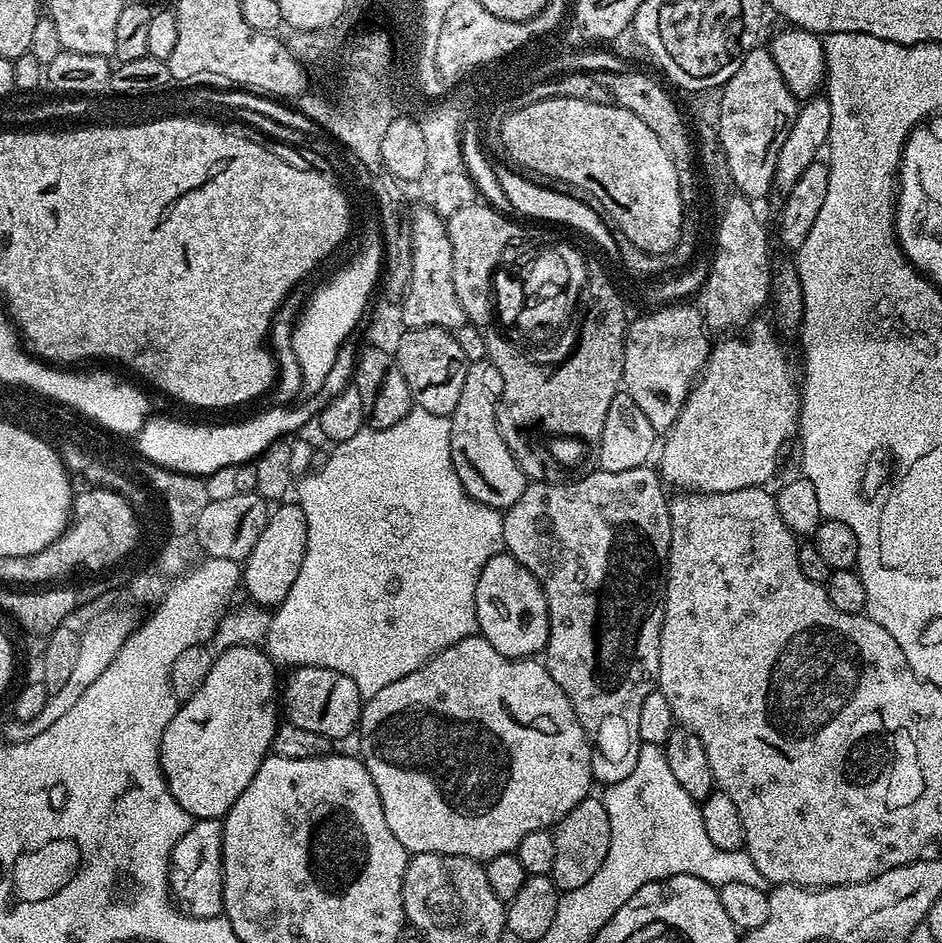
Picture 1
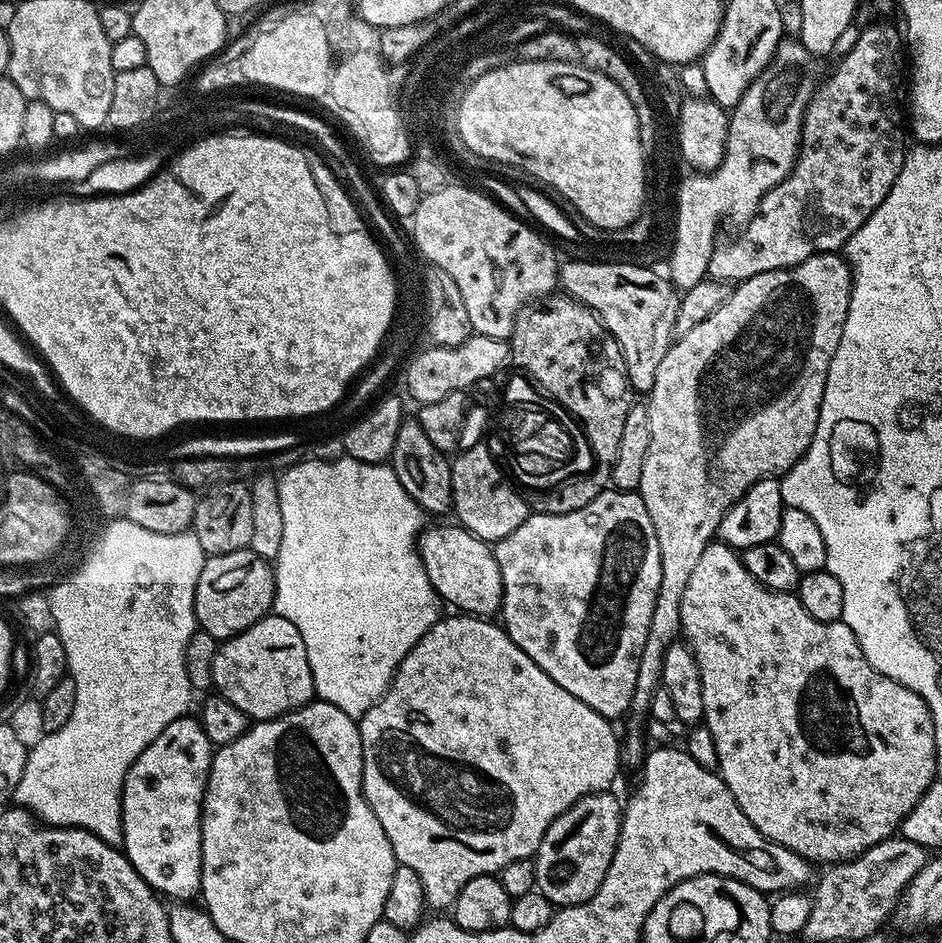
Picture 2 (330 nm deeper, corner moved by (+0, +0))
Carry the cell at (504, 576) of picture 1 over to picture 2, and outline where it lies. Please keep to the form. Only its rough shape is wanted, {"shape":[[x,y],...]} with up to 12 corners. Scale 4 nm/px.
{"shape":[[459,526],[425,527],[426,574],[453,609],[492,618],[504,602],[495,551]]}

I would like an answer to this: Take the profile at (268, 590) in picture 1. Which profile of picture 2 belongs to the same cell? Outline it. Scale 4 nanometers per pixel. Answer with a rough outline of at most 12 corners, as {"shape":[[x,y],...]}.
{"shape":[[247,547],[207,557],[199,631],[223,642],[273,611],[273,565]]}

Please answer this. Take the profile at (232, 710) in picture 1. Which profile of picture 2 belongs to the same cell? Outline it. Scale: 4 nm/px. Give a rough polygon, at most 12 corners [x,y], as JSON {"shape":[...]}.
{"shape":[[180,716],[130,766],[122,851],[161,897],[200,891],[214,746]]}

